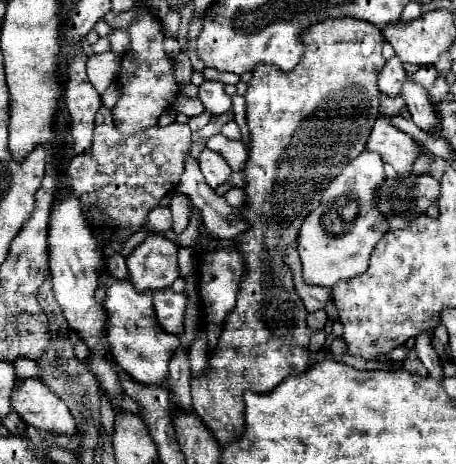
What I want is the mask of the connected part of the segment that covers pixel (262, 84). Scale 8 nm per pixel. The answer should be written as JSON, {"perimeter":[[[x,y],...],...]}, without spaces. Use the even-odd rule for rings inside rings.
{"perimeter":[[[332,18],[332,20],[322,20],[322,22],[316,22],[316,24],[314,24],[314,26],[310,26],[310,28],[306,28],[306,30],[304,30],[304,32],[302,32],[302,44],[304,44],[304,56],[302,56],[302,60],[300,60],[300,62],[298,62],[298,64],[296,64],[296,68],[294,68],[294,70],[288,70],[288,72],[284,72],[284,70],[280,70],[280,68],[278,68],[278,66],[274,66],[274,64],[256,64],[256,66],[254,66],[254,70],[252,70],[252,74],[254,74],[254,78],[252,78],[252,80],[250,80],[250,84],[248,84],[248,92],[246,92],[246,96],[244,96],[244,98],[246,98],[246,120],[248,120],[248,128],[250,128],[250,134],[252,134],[252,142],[250,142],[250,158],[248,158],[248,162],[246,162],[246,170],[244,170],[244,172],[246,172],[246,176],[248,176],[248,178],[250,178],[250,184],[248,184],[248,186],[246,186],[246,188],[244,188],[244,190],[246,190],[246,194],[248,194],[248,206],[244,206],[244,210],[242,210],[242,214],[244,214],[244,218],[246,218],[246,220],[248,220],[248,222],[250,222],[250,224],[252,224],[252,228],[250,228],[250,230],[248,230],[248,232],[244,232],[244,236],[242,236],[242,238],[238,238],[238,240],[236,240],[236,242],[238,242],[238,244],[236,244],[236,250],[238,250],[238,252],[240,252],[240,254],[242,254],[242,256],[244,256],[244,260],[246,260],[246,276],[244,276],[244,280],[242,280],[242,286],[240,286],[240,292],[238,292],[238,302],[236,302],[236,308],[234,308],[234,312],[230,312],[230,314],[228,314],[228,318],[226,318],[226,326],[224,326],[224,330],[222,330],[222,336],[220,336],[220,344],[218,344],[218,346],[216,346],[216,350],[214,350],[214,352],[212,352],[212,354],[210,354],[210,356],[208,356],[208,372],[206,372],[206,374],[204,374],[204,376],[202,376],[202,378],[194,378],[194,380],[190,380],[190,386],[192,386],[192,400],[194,400],[194,412],[196,412],[196,414],[198,414],[198,418],[200,418],[200,420],[202,420],[202,422],[204,422],[204,424],[206,424],[206,428],[208,428],[208,430],[212,430],[212,434],[214,434],[214,436],[216,436],[216,440],[218,440],[218,444],[220,444],[220,446],[224,446],[224,444],[230,444],[230,442],[234,442],[234,440],[236,440],[236,438],[240,438],[240,436],[242,436],[242,432],[244,432],[244,392],[246,392],[246,390],[250,390],[250,392],[256,392],[256,394],[264,394],[264,392],[270,392],[270,390],[272,390],[272,388],[276,388],[276,386],[278,386],[278,384],[280,384],[280,382],[282,382],[282,380],[286,380],[286,378],[288,378],[288,376],[298,376],[298,374],[300,374],[300,372],[306,372],[306,370],[308,370],[308,368],[310,368],[310,356],[308,356],[308,344],[310,344],[310,334],[312,334],[312,332],[310,332],[310,328],[308,328],[308,324],[306,324],[306,308],[304,308],[304,304],[302,304],[302,300],[300,300],[300,296],[298,296],[298,294],[296,294],[296,290],[294,290],[294,282],[292,282],[292,272],[290,272],[290,268],[288,268],[288,266],[286,266],[286,264],[284,264],[284,260],[282,260],[282,256],[284,256],[284,252],[286,252],[286,248],[288,248],[288,246],[290,246],[290,244],[294,244],[294,242],[296,242],[296,240],[298,240],[298,230],[300,230],[300,224],[302,224],[302,222],[304,222],[304,218],[306,218],[306,216],[308,216],[308,212],[312,212],[312,210],[314,210],[314,208],[316,208],[316,206],[318,206],[318,204],[320,204],[320,198],[322,198],[322,192],[324,192],[324,188],[328,188],[328,184],[330,184],[330,180],[332,180],[332,178],[334,178],[334,176],[338,176],[338,174],[340,174],[340,172],[342,172],[342,168],[344,168],[344,166],[346,166],[346,164],[348,164],[348,162],[350,162],[350,160],[354,160],[354,158],[356,158],[356,156],[358,156],[358,154],[360,154],[360,152],[362,152],[362,150],[364,150],[364,148],[366,148],[366,140],[368,140],[368,136],[370,136],[370,130],[372,130],[372,124],[374,124],[374,122],[376,122],[376,118],[378,118],[378,116],[380,116],[380,110],[378,110],[378,108],[380,108],[380,100],[378,100],[378,96],[380,96],[380,92],[378,92],[378,86],[376,86],[376,78],[378,78],[378,70],[382,70],[382,66],[384,66],[384,64],[386,64],[386,60],[384,60],[384,58],[382,58],[382,54],[380,54],[380,52],[382,52],[382,44],[384,44],[384,38],[382,38],[382,36],[380,36],[380,28],[378,28],[378,26],[374,26],[374,24],[370,24],[370,22],[364,22],[364,20],[356,20],[356,18]],[[266,202],[270,202],[270,214],[272,214],[272,216],[270,216],[270,214],[264,214],[264,210],[262,210],[262,208],[266,208]]]}

